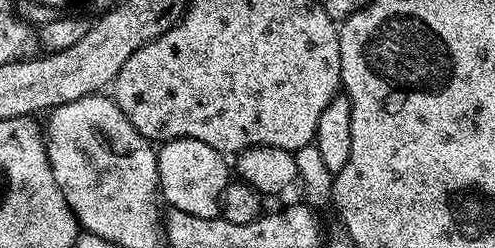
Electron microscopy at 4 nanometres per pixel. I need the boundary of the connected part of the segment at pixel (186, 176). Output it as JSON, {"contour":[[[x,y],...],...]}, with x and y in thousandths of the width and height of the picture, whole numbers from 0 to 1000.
{"contour":[[[341,560],[319,597],[317,637],[321,730],[327,766],[337,766],[339,839],[408,883],[430,883],[442,867],[446,778],[463,734],[463,657],[451,613],[430,601],[430,585],[414,585],[414,569]]]}

